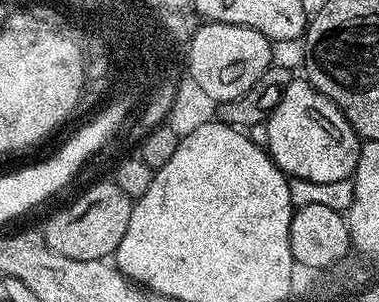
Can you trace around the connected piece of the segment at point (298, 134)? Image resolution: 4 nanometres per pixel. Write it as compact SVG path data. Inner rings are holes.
M305 78L291 79L284 90L276 110L272 110L270 119L264 125L266 131L265 147L275 164L295 181L307 180L310 184L338 184L341 180L349 181L358 169L360 137L354 127L346 121L346 116L324 94L320 94Z

